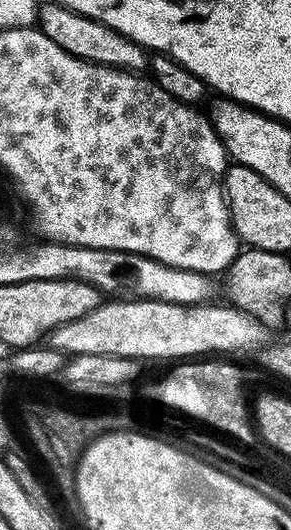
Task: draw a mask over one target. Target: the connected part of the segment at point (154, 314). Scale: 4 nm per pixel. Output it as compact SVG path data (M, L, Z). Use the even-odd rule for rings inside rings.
M119 299L106 300L91 310L89 314L85 314L80 318L74 319L72 322L63 323L62 326L55 328L54 331L50 334L49 341L57 341L57 344L63 343L59 351L69 355L101 354L107 357L122 357L124 359L131 359L136 361L143 361L143 359L175 359L171 361L181 361L184 359L193 359L206 355L230 355L229 353L235 353L241 350L249 351L252 349L252 351L255 351L258 350L261 346L266 346L271 339L271 336L269 336L270 328L266 324L261 323L259 319L253 317L251 314L247 314L244 311L240 311L239 308L235 308L230 305L224 305L224 307L221 307L219 305L215 305L216 303L206 303L188 306L150 299L130 299L131 301L115 300Z

